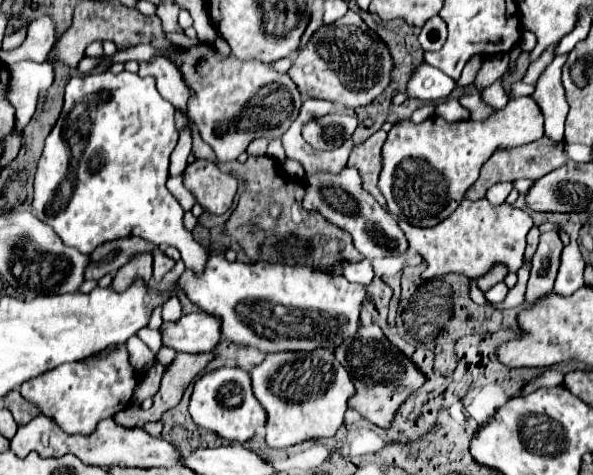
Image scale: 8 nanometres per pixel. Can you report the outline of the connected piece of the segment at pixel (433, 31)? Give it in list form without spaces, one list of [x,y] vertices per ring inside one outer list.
[[[429,18],[421,32],[419,32],[419,44],[423,46],[423,50],[439,50],[447,40],[447,26],[441,18]]]

